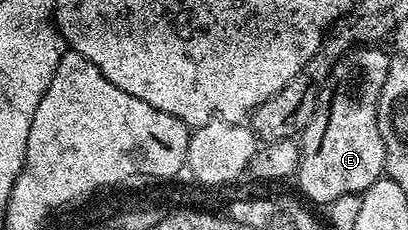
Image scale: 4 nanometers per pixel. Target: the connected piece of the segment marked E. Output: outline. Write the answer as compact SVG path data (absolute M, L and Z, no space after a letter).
M359 45L335 62L331 76L317 95L315 114L301 132L299 144L299 169L297 180L303 190L302 198L315 203L330 205L337 197L346 194L362 196L363 192L385 175L385 141L381 141L379 128L379 94L385 85L390 54L379 45Z

